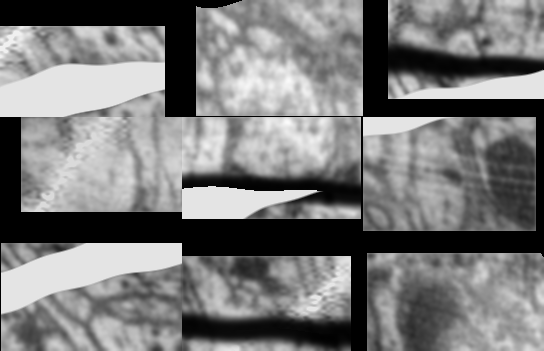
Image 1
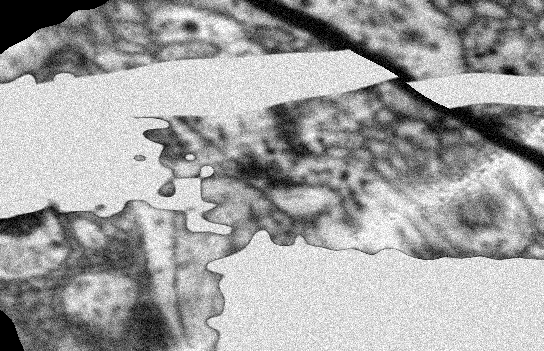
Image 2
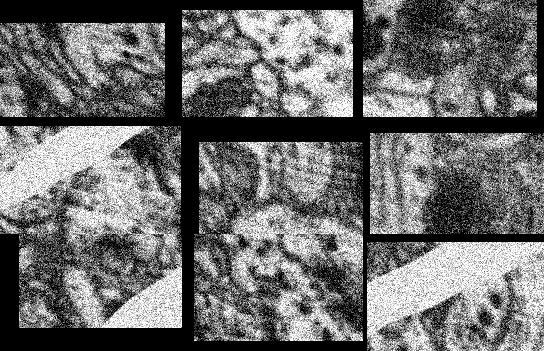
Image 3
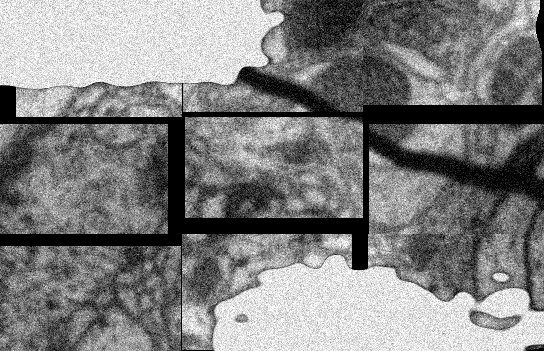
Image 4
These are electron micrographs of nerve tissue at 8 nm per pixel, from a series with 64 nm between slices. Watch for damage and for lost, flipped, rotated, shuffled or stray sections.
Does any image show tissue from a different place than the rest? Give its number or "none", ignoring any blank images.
4

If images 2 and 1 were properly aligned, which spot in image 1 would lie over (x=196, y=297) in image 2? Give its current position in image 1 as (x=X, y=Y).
(x=182, y=134)

